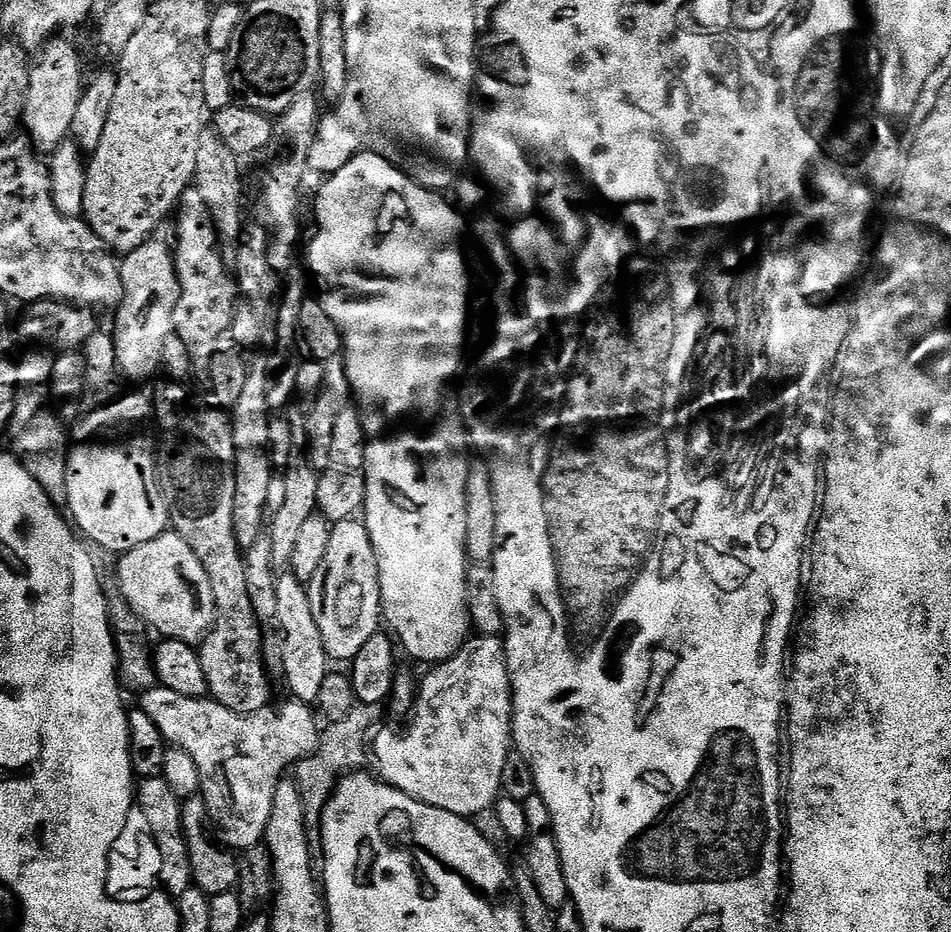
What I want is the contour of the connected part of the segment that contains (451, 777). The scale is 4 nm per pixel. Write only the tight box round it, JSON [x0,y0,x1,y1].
[370,636,514,818]

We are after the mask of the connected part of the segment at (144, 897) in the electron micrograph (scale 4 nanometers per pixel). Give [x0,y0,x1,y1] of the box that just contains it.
[104,796,165,908]

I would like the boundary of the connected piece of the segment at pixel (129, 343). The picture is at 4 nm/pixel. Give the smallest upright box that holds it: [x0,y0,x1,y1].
[114,226,180,380]

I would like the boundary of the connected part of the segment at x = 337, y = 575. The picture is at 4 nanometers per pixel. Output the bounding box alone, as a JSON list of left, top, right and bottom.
[307,518,382,662]

